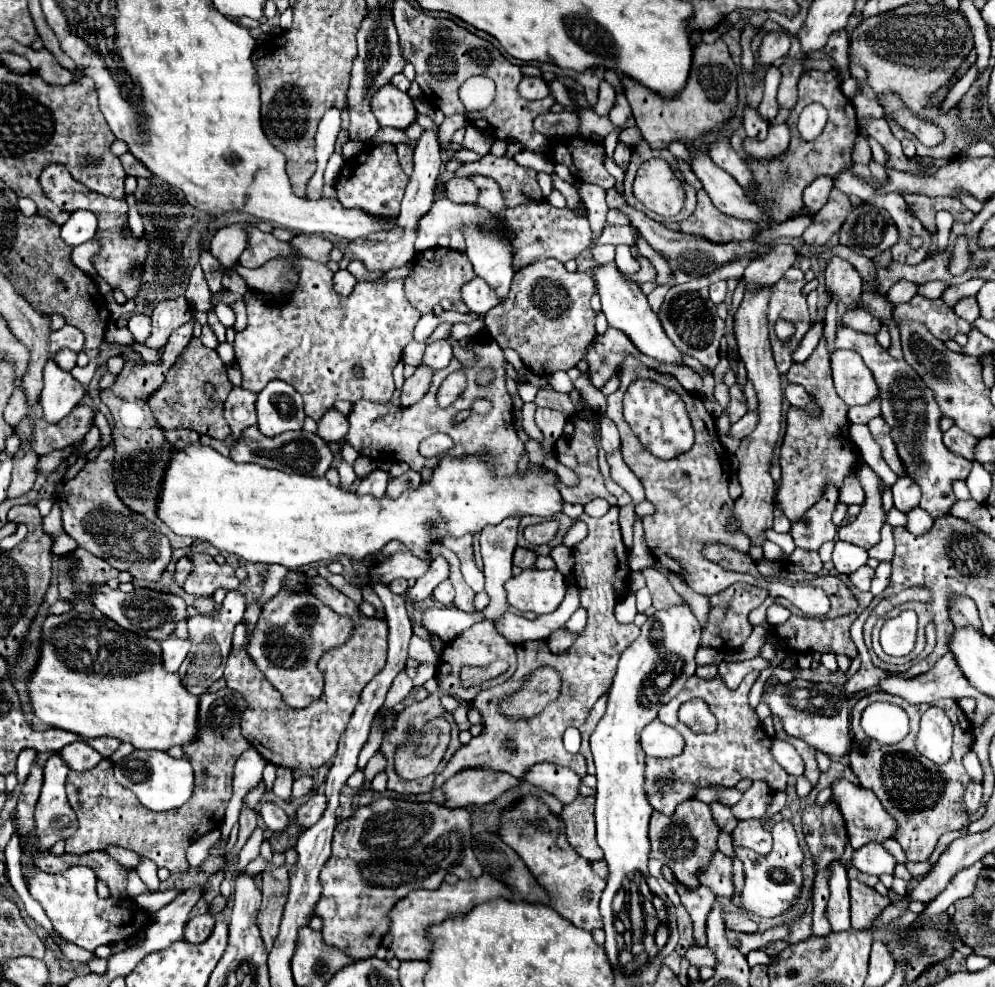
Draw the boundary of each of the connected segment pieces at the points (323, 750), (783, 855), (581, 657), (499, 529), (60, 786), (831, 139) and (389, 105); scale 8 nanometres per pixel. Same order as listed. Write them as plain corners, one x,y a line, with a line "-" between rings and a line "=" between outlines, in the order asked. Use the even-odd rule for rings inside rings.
311,576
307,578
307,588
313,596
333,608
337,614
351,616
355,622
355,630
347,644
329,650
321,660
319,668
325,672
325,690
323,696
303,710
291,710
281,700
281,694
271,688
265,680
263,672
253,664
245,650
233,650
227,660
225,680
227,688
245,696
247,708
241,716
241,732
253,744
253,748
271,764
283,766
289,770
317,770
325,766
337,752
337,744
341,734
347,728
349,716
357,706
357,696
361,688
373,680
377,672
385,666
387,656
387,624
385,620
367,618
357,612
357,606
351,598
335,590
325,578
=
781,820
773,826
773,850
767,856
759,856
749,848
737,848
735,854
745,866
745,890
741,896
733,896
733,904
763,918
775,918
795,904
803,886
803,850
797,844
797,834
789,820
=
613,506
609,508
609,512
601,518
591,518
587,514
581,514
579,520
583,520
589,528
589,534
583,542
579,542
573,548
573,558
575,558
575,566
573,566
573,578
579,589
580,604
587,610
589,620
585,630
577,636
565,632
565,630
557,630
549,642
525,642
517,646
517,658
521,660
521,676
517,674
517,678
509,680
509,686
495,686
489,688
489,706
475,706
481,716
485,718
483,724
483,734
477,738
471,738
469,744
461,746
453,758
449,760
449,764
443,768
443,772
439,772
435,776
435,788
441,788
445,780
449,780
449,776
455,776
461,770
469,770
469,768
485,768
485,770
499,770
499,772
507,772
515,778
521,778
525,774
527,768
531,768
533,764
539,762
551,762
551,764
559,764
559,766
567,766
573,772
577,772
581,778
587,774
587,764
585,758
581,754
569,754
563,748
563,732
569,726
581,726
589,714
589,710
593,708
593,704
597,702
597,698
601,698
607,690
609,684
613,682
615,670
617,670
617,662
619,656
623,654
623,650
639,636
639,628
635,624
623,626
615,620
613,608
617,604
617,596
621,594
621,582
625,578
625,590
627,590
627,576
629,576
629,566
627,566
627,548
623,546
621,540
621,530
619,530
619,508
-
621,568
625,570
623,578
619,576
-
539,666
551,666
559,672
561,676
561,692
557,696
557,700
549,702
545,706
543,712
527,718
527,720
509,720
507,716
503,716
499,712
499,702
509,696
511,692
517,692
523,682
539,668
-
505,740
513,740
517,744
517,752
509,752
503,748
=
507,518
497,526
485,526
485,530
479,536
481,556
483,556
483,562
485,562
485,592
491,598
491,602
483,610
483,616
489,618
491,622
499,622
503,618
503,614
507,612
507,608
509,608
507,594
505,594
505,582
513,576
511,558
513,558
513,552
517,548
517,526
519,526
517,518
=
53,754
53,756
47,760
47,764
43,766
43,772
45,772
45,782
43,782
41,796
39,796
39,802
37,802
37,808
35,808
35,830
33,830
33,836
37,838
35,850
37,850
39,854
51,850
51,846
53,846
55,842
67,840
67,838
73,836
73,832
77,830
75,812
73,812
73,808
69,806
67,796
65,796
65,778
67,778
67,774
69,774
67,764
61,760
59,754
=
811,70
809,74
803,74
801,82
799,82
799,102
791,110
791,146
785,154
773,158
773,160
751,160
749,162
749,168
753,170
759,190
761,190
761,194
757,194
757,198
753,194
749,194
751,200
755,204
759,204
761,208
769,210
769,216
773,216
771,218
773,222
785,222
785,220
797,216
797,212
803,206
801,194
813,180
817,180
819,176
835,178
837,174
841,174
843,170
849,170
853,166
851,152
855,146
857,132
859,130
857,130
855,108
853,108
851,100
845,98
841,92
841,82
837,78
837,70
829,70
829,72
-
811,102
821,102
829,110
829,120
827,120
825,130
817,136
817,140
805,142
799,138
795,122
797,122
799,112
805,106
809,106
=
387,84
373,94
371,110
381,126
391,126
399,130
409,128
417,118
413,100
405,92
397,90
393,84

